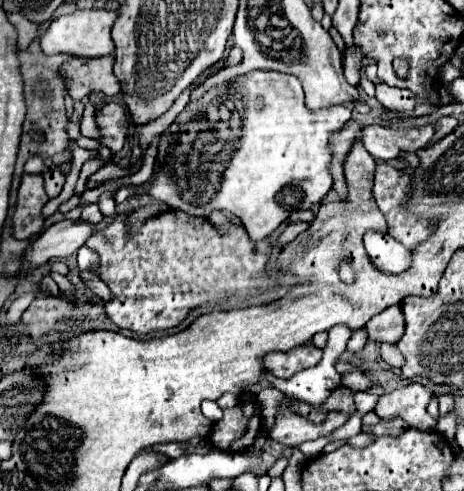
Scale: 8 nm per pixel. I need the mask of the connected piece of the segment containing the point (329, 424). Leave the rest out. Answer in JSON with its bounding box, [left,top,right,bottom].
[270,402,348,446]

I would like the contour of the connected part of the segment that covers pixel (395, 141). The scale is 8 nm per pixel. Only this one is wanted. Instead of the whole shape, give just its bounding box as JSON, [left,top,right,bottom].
[360,124,436,160]

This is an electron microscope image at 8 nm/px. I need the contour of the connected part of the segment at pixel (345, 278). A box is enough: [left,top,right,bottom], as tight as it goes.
[338,256,354,284]

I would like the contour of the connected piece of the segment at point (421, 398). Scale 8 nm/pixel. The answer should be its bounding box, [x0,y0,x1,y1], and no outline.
[374,384,436,432]

